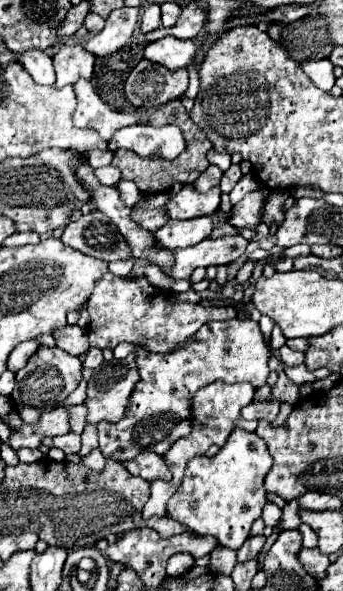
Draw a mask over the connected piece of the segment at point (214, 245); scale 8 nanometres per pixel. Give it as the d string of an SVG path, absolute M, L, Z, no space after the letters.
M219 237L219 239L205 239L193 247L175 249L173 251L173 265L161 267L161 271L171 279L189 279L197 267L209 265L229 265L239 259L243 249L243 237Z

